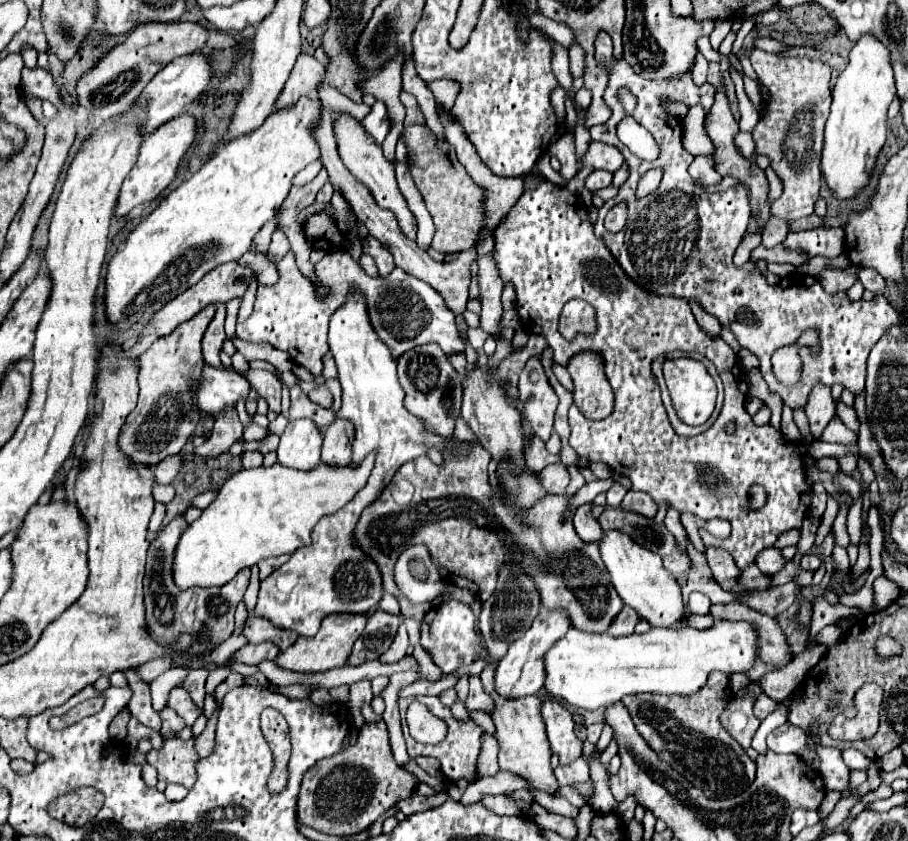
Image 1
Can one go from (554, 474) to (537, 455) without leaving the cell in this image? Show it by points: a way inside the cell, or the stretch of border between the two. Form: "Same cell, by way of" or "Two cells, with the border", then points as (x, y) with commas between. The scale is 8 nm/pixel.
Two cells, with the border (538, 472), (543, 471), (543, 469), (545, 469), (545, 467), (548, 467), (549, 465), (562, 464)

